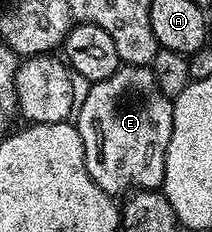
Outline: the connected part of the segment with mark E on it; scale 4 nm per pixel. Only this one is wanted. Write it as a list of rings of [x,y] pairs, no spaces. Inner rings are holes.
[[[123,64],[109,78],[94,81],[85,98],[78,101],[78,116],[85,166],[101,190],[119,198],[132,190],[155,190],[162,185],[165,154],[173,134],[173,100],[157,86],[151,67]]]

